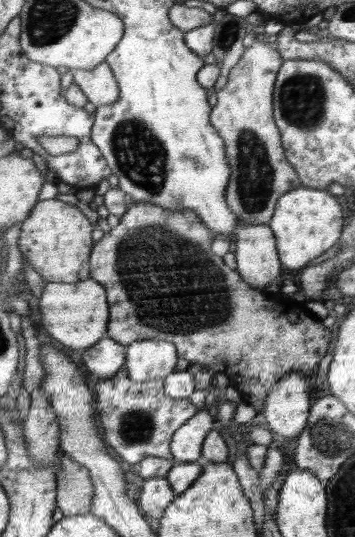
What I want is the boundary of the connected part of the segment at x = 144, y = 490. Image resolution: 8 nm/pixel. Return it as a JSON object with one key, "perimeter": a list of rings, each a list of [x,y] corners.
{"perimeter":[[[155,477],[147,478],[140,484],[139,507],[145,514],[161,520],[165,509],[177,495],[170,485],[170,481],[166,477]]]}

